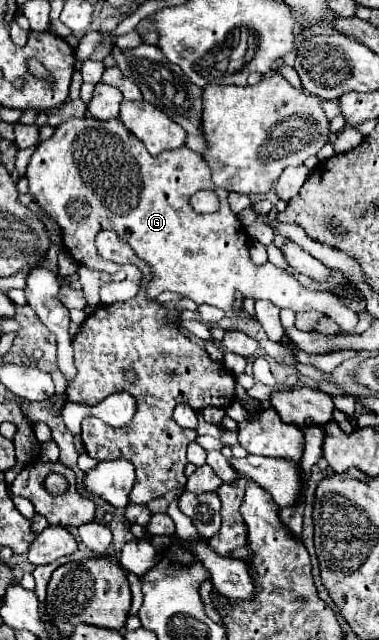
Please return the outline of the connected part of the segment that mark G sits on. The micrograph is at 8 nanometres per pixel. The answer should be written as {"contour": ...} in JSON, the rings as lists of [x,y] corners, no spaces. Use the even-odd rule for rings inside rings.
{"contour":[[[90,115],[84,117],[70,117],[64,123],[60,123],[54,129],[54,135],[46,141],[42,141],[36,149],[36,153],[30,157],[26,179],[30,181],[30,193],[38,201],[38,205],[56,219],[56,223],[62,229],[62,241],[66,251],[80,263],[90,269],[106,271],[110,275],[120,271],[120,265],[112,265],[104,261],[94,245],[94,237],[102,229],[110,229],[118,233],[120,239],[124,239],[140,259],[148,261],[152,267],[152,281],[148,283],[148,297],[156,299],[160,293],[170,291],[178,293],[182,297],[192,299],[196,305],[214,305],[224,311],[230,319],[242,319],[242,321],[254,321],[254,317],[242,309],[234,307],[234,293],[242,293],[244,297],[252,299],[268,299],[276,307],[288,307],[292,311],[322,311],[330,319],[334,319],[342,331],[352,331],[358,323],[358,315],[344,307],[340,299],[334,293],[328,291],[310,291],[302,287],[288,271],[280,271],[278,267],[264,263],[256,265],[248,251],[248,237],[244,235],[242,225],[234,217],[232,209],[228,207],[228,191],[216,187],[210,179],[210,167],[204,163],[202,155],[190,151],[188,147],[164,151],[158,157],[152,157],[146,147],[142,145],[136,135],[132,135],[124,123],[120,123],[120,117],[100,121],[92,119]],[[210,187],[218,199],[220,209],[216,213],[196,213],[190,205],[190,197],[202,189]]]}

